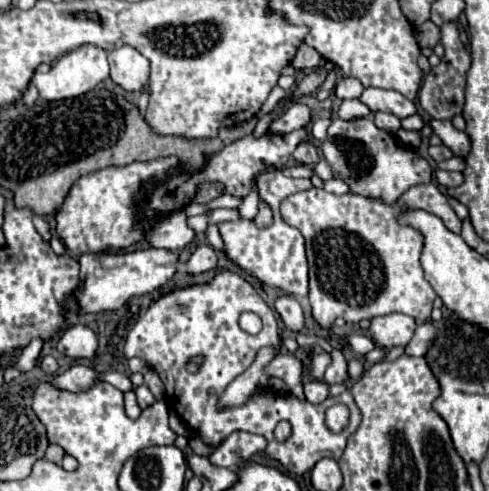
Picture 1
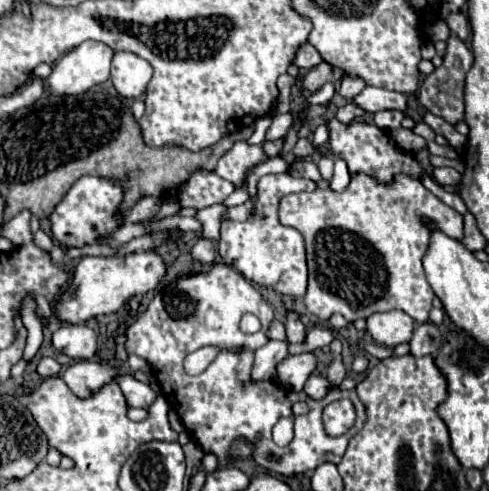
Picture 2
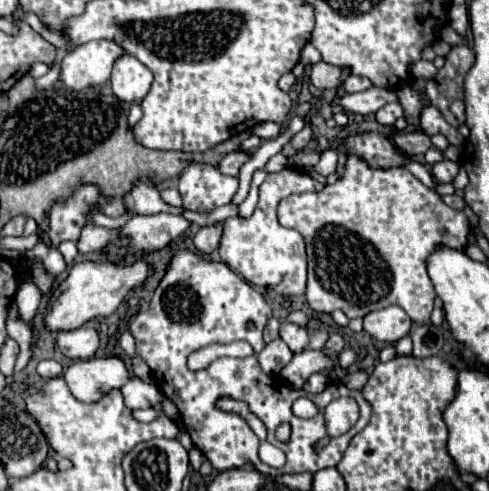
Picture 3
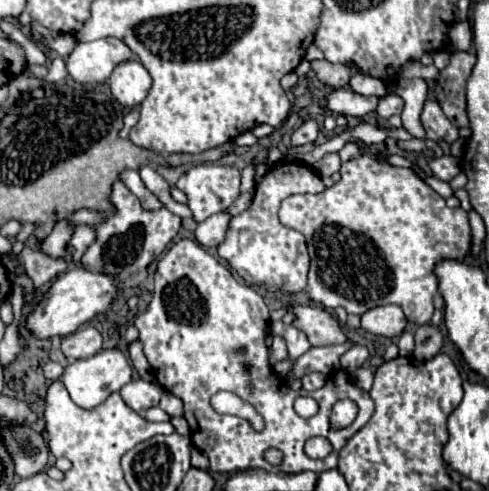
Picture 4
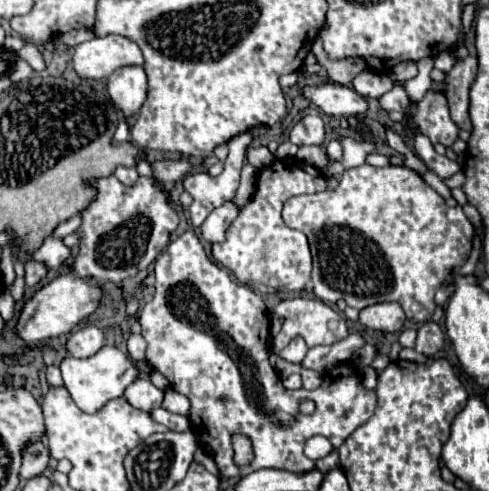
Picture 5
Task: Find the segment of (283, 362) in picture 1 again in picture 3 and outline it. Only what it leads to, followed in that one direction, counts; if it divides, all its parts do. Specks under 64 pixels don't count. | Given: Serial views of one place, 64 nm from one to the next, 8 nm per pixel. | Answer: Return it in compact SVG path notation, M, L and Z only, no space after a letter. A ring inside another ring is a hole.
M304 350L300 354L294 354L294 358L282 368L280 378L288 386L300 390L310 374L322 372L330 366L332 366L332 358L328 354L324 354L322 350Z

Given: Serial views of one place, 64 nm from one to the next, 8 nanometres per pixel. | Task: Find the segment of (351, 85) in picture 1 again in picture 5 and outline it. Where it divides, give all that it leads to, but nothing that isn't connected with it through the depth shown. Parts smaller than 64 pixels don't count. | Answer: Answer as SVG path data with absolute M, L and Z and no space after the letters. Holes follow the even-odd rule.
M364 70L364 72L360 72L354 78L352 86L364 98L380 98L382 94L386 94L386 92L392 90L394 82L386 74L372 72L372 70Z

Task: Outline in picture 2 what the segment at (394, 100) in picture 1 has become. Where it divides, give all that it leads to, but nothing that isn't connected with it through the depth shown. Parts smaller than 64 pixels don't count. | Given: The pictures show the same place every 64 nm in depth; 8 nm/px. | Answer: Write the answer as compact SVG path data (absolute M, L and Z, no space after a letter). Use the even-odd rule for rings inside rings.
M366 86L354 102L364 108L366 112L380 112L380 110L398 110L406 112L408 110L408 100L404 94L386 90L386 88L376 88L376 86Z

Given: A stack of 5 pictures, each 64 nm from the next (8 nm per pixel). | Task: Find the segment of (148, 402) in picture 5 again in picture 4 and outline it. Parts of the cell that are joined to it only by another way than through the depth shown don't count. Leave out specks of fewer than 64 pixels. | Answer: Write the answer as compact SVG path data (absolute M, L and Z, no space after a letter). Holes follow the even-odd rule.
M136 378L132 382L128 382L126 386L122 386L120 390L124 402L136 410L136 412L144 412L152 406L158 406L160 396L164 394L164 390L152 382L146 382L142 378Z

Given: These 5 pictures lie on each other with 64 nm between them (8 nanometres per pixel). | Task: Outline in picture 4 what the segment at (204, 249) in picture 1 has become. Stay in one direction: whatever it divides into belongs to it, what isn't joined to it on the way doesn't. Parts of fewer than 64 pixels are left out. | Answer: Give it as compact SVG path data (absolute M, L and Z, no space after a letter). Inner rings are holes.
M218 212L218 214L212 214L210 218L206 218L204 222L200 222L196 228L196 234L194 234L196 242L202 248L216 248L224 240L228 220L230 220L230 216L226 212Z

